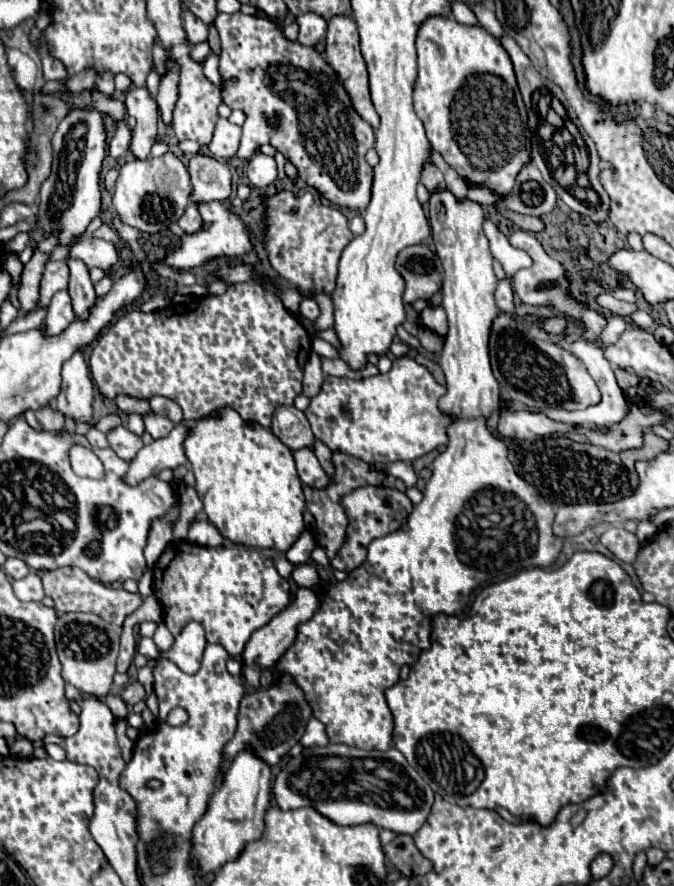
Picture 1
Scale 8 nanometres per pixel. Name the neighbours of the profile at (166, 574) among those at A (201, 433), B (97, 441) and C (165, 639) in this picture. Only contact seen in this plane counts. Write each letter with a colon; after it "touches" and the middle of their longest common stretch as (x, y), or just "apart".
A: touches (248, 547)
B: apart
C: touches (168, 629)

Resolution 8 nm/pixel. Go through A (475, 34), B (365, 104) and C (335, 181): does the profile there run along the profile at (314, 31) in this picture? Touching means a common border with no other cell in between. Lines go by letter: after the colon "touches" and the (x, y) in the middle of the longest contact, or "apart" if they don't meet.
A: apart
B: touches (326, 32)
C: touches (306, 45)

